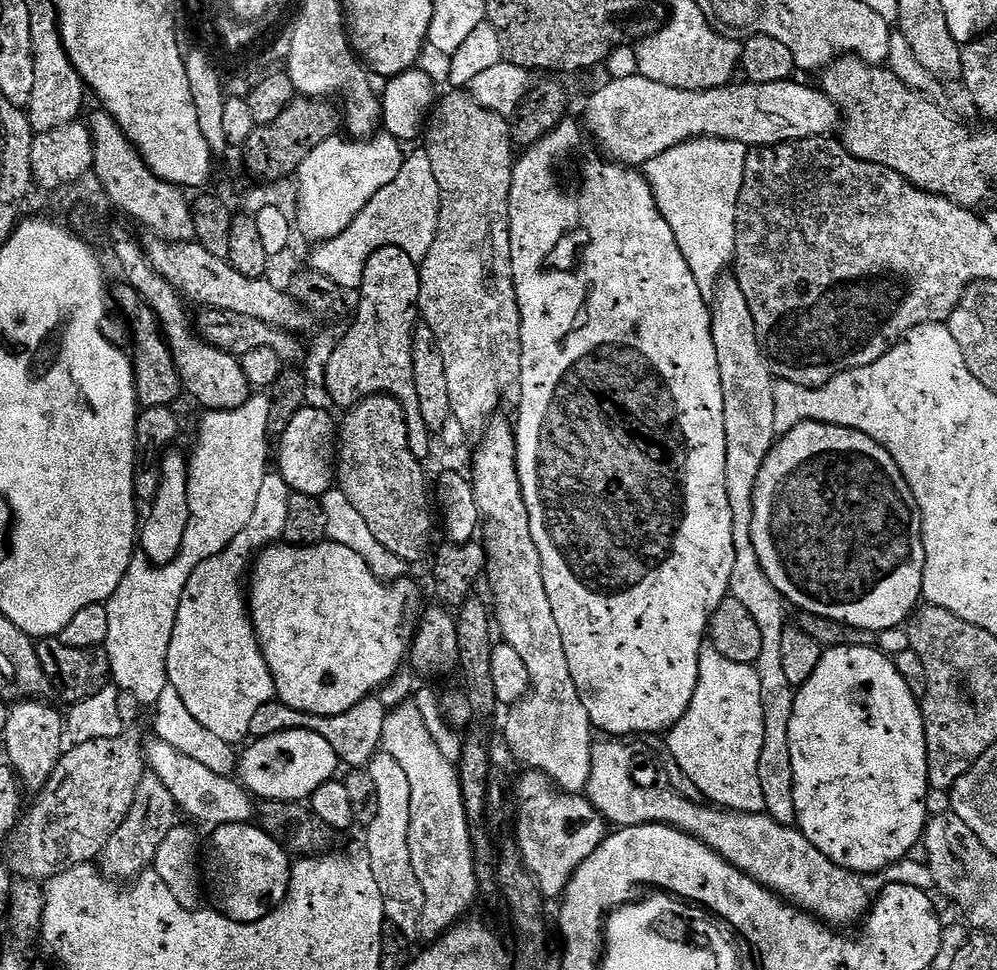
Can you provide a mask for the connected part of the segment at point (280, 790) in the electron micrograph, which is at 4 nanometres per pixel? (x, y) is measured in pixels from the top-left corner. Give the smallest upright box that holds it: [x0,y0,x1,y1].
[238,730,341,801]

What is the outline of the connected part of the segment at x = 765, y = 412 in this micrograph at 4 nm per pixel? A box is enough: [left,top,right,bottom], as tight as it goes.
[710,274,797,825]

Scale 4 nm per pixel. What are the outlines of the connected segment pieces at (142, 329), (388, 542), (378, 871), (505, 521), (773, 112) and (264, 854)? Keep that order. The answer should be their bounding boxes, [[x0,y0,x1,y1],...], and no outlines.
[[110,282,182,409],[334,396,434,562],[366,750,424,938],[470,418,594,793],[583,75,842,166],[202,823,293,924]]

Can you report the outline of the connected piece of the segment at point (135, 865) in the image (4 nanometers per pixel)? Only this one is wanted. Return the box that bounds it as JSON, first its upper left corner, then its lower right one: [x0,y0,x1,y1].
[98,770,178,882]

